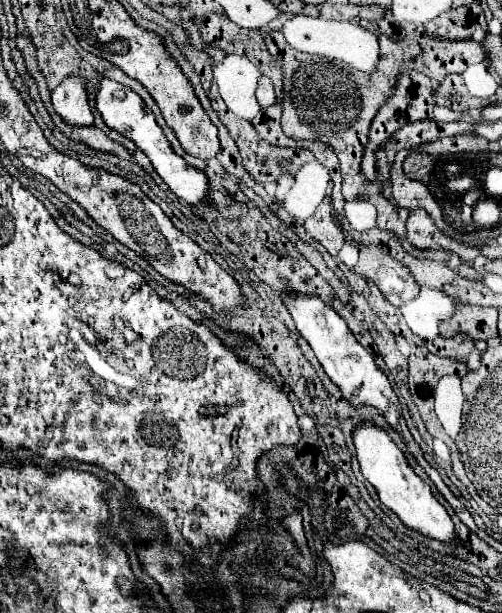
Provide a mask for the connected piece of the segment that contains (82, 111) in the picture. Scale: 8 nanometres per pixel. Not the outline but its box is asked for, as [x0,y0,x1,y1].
[51,77,93,125]

